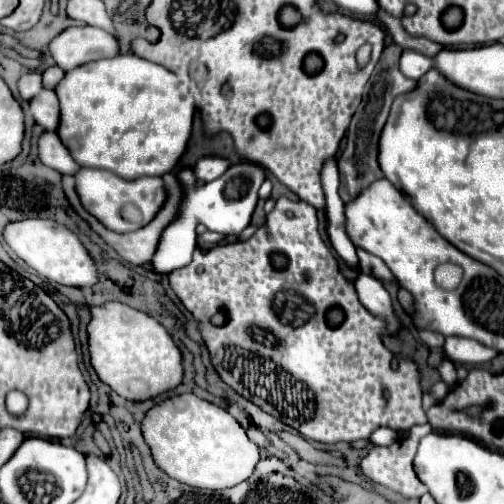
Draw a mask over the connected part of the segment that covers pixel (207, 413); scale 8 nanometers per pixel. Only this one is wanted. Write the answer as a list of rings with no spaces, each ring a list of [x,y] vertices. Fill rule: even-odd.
[[[172,396],[146,414],[142,434],[156,464],[170,478],[202,490],[232,488],[248,480],[260,460],[260,448],[246,436],[246,430],[228,410],[194,398],[198,396]]]

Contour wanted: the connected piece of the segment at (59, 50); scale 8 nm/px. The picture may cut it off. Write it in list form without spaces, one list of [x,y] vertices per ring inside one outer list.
[[[72,26],[50,42],[50,52],[56,64],[70,72],[80,64],[88,64],[100,58],[112,58],[120,54],[118,40],[102,28]]]

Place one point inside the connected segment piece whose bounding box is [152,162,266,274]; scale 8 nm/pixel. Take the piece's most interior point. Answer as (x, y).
(225, 206)

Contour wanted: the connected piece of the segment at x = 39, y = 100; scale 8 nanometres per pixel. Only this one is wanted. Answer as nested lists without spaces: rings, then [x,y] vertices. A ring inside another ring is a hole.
[[[42,90],[36,98],[32,98],[30,108],[32,108],[34,120],[36,120],[40,126],[44,126],[44,128],[50,130],[50,132],[58,130],[60,104],[58,104],[58,96],[56,96],[54,90]]]

